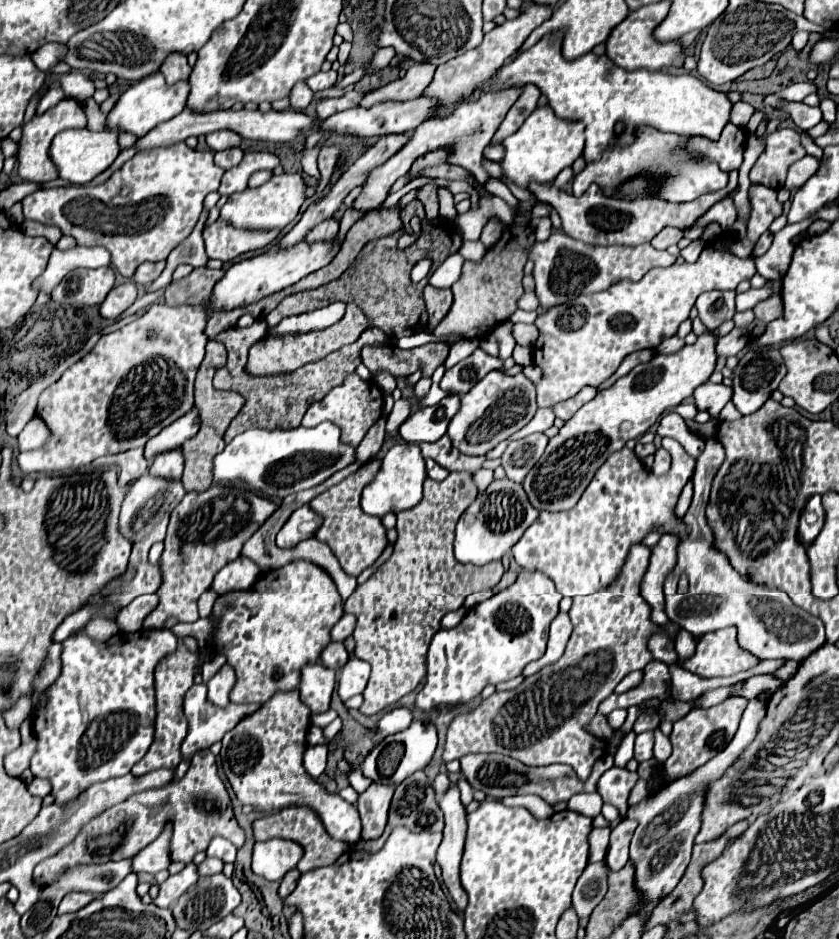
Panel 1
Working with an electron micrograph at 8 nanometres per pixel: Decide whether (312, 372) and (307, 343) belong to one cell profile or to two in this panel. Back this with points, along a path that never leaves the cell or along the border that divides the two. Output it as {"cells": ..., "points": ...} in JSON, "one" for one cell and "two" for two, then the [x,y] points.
{"cells":"two","points":[[274,372],[276,374],[283,374],[295,371],[295,369],[307,365],[307,363],[319,361],[319,359],[323,359],[329,353],[348,345]]}

